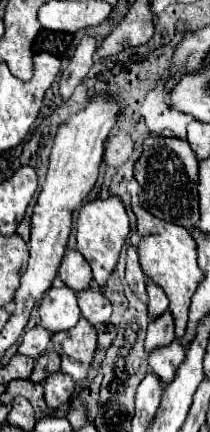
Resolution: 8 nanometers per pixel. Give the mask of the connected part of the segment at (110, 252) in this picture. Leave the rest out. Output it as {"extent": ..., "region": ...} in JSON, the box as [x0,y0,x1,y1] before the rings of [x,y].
{"extent":[76,195,130,285],"region":[[[110,195],[106,199],[94,199],[90,203],[84,203],[80,213],[78,213],[78,221],[76,221],[76,239],[78,239],[78,251],[86,257],[86,261],[92,267],[94,273],[94,281],[98,285],[104,285],[106,279],[110,277],[112,269],[118,263],[118,255],[120,249],[130,233],[130,219],[128,213],[124,209],[124,203],[120,197]]]}

